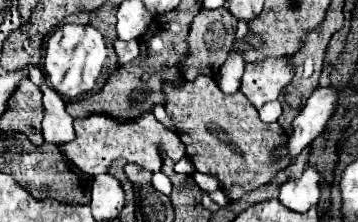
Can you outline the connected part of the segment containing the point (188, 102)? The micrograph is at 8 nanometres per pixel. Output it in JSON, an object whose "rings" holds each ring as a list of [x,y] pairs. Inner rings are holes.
{"rings":[[[199,75],[193,83],[181,87],[165,85],[165,95],[165,111],[175,121],[177,135],[187,147],[187,157],[197,171],[219,179],[219,189],[229,201],[237,201],[245,193],[269,183],[275,173],[293,163],[293,157],[273,161],[273,149],[285,145],[287,133],[279,123],[263,123],[257,109],[241,91],[227,95],[215,79]]]}

